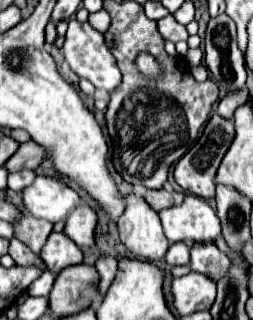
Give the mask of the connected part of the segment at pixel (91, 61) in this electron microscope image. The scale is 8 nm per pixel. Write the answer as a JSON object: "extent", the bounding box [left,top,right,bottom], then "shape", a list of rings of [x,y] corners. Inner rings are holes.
{"extent":[63,18,121,92],"shape":[[[75,18],[69,20],[69,28],[65,34],[65,44],[63,44],[63,56],[65,62],[69,64],[69,68],[79,76],[79,78],[87,78],[95,88],[103,88],[107,92],[115,90],[121,82],[121,72],[115,64],[113,54],[109,52],[109,48],[105,46],[103,34],[93,30],[89,22],[77,22]]]}

